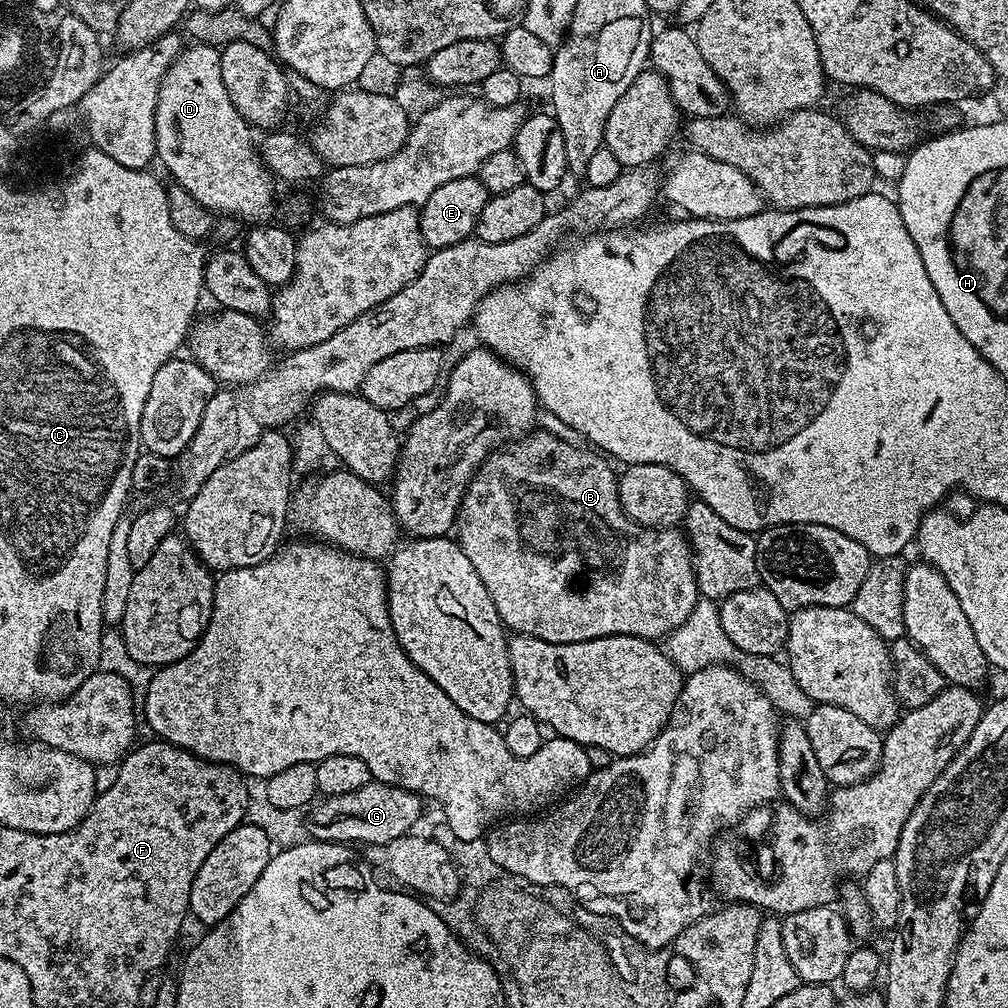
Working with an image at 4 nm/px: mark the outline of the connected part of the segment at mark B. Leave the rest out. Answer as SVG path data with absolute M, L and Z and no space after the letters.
M533 430L519 442L501 447L487 456L464 492L464 501L458 509L458 523L454 528L455 539L466 558L470 558L474 570L478 570L478 578L482 578L505 629L521 636L542 638L542 642L547 644L573 644L603 636L637 636L643 640L659 641L682 626L682 622L690 618L690 610L694 610L696 601L701 599L696 585L696 568L692 564L692 546L685 533L675 527L644 528L634 523L620 505L617 469L612 469L607 464L609 461L599 451L588 446L580 447L579 443L571 444L562 438L554 438L554 434L549 432Z

